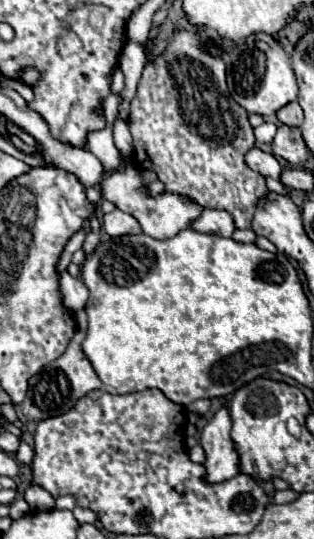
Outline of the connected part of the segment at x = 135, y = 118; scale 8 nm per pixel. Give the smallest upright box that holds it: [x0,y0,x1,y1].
[127,30,267,228]

